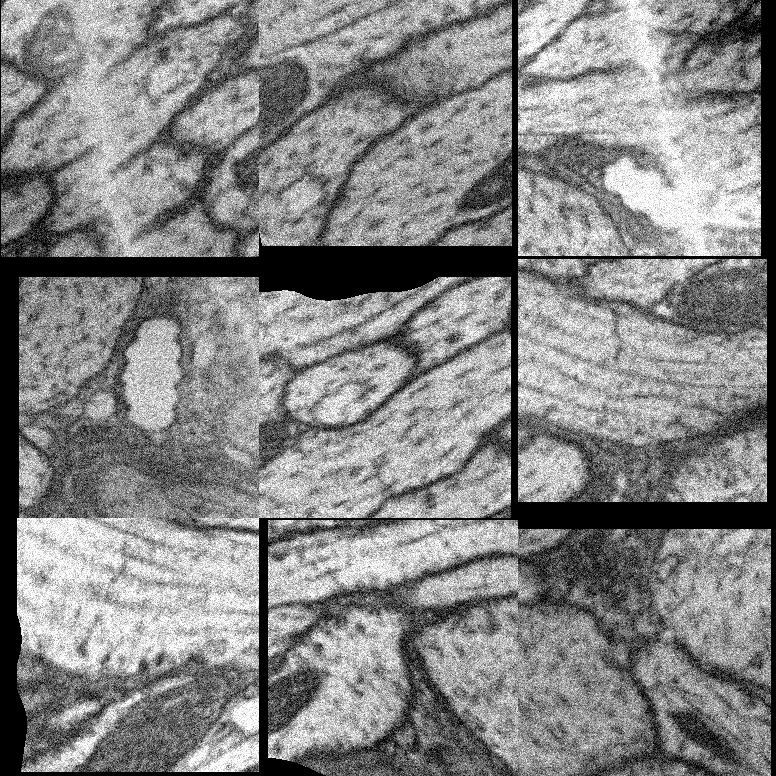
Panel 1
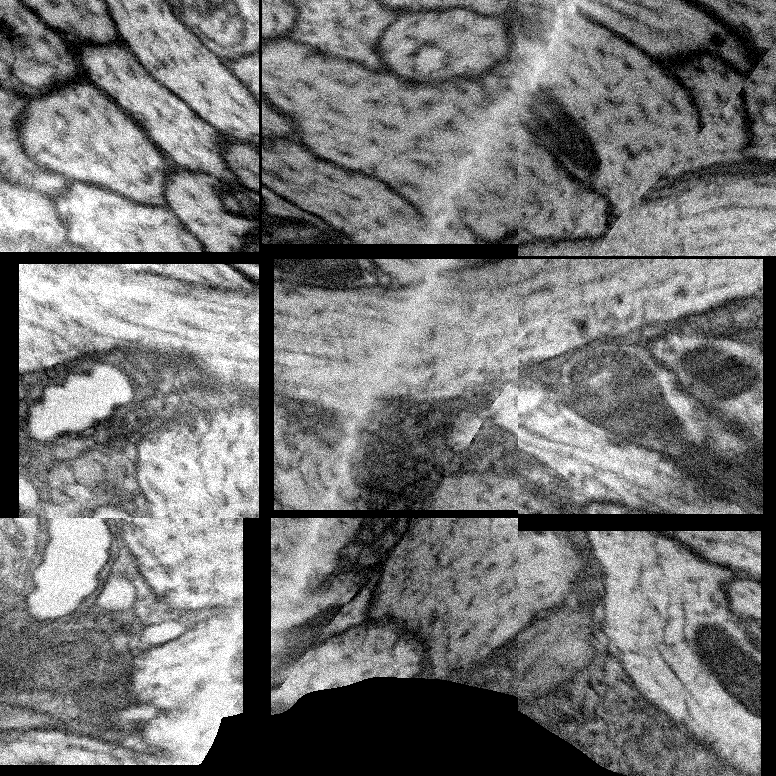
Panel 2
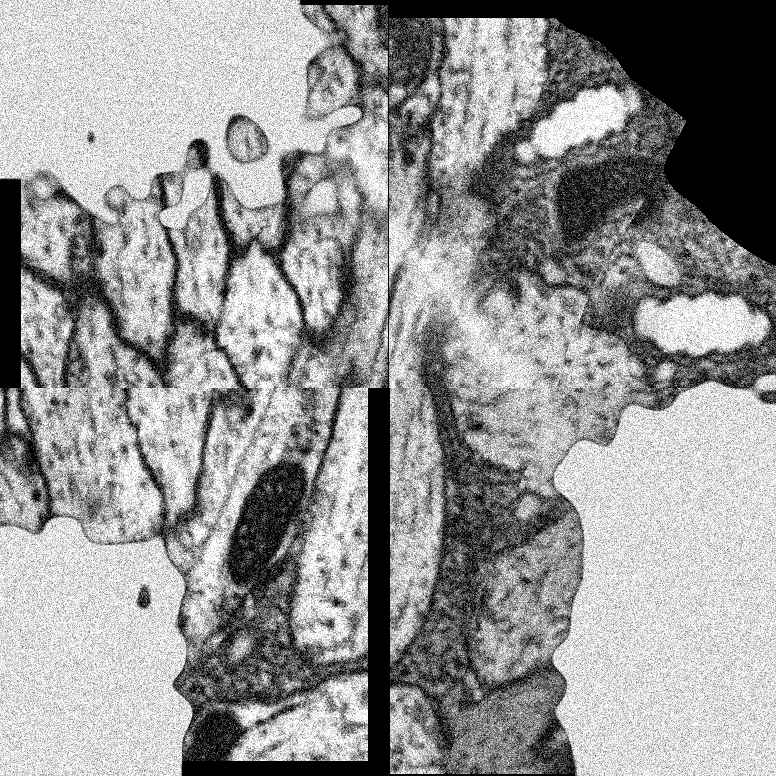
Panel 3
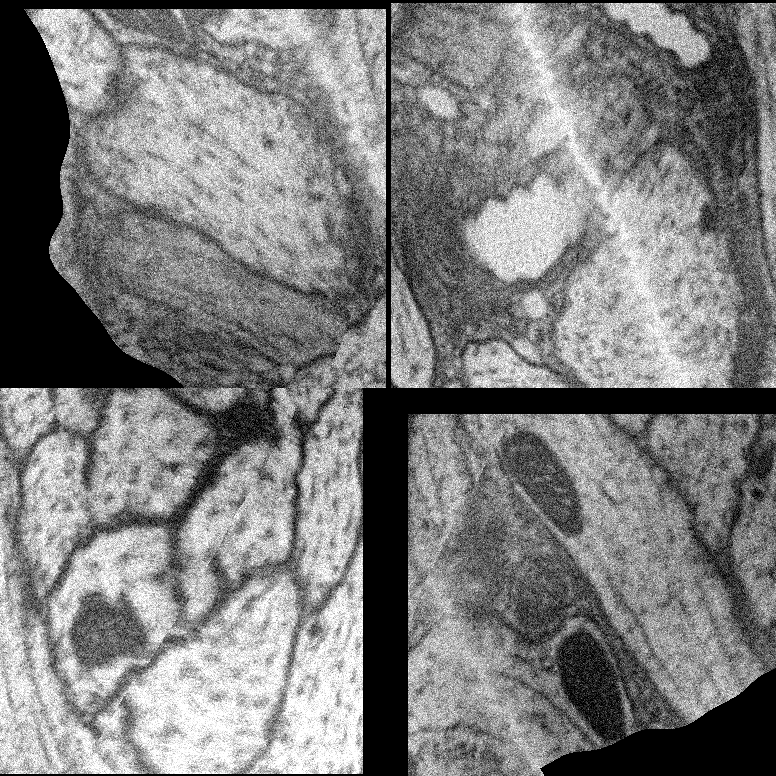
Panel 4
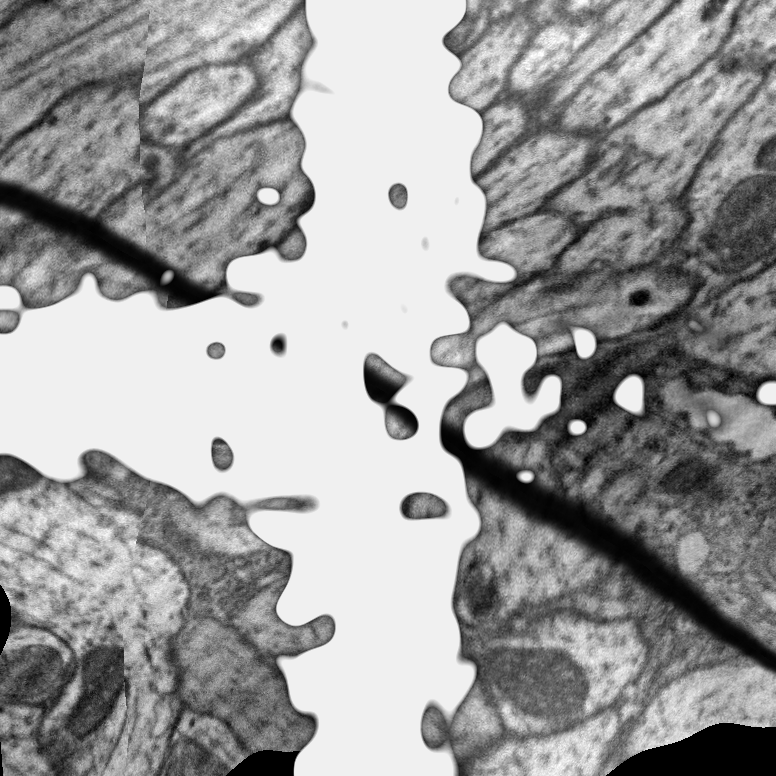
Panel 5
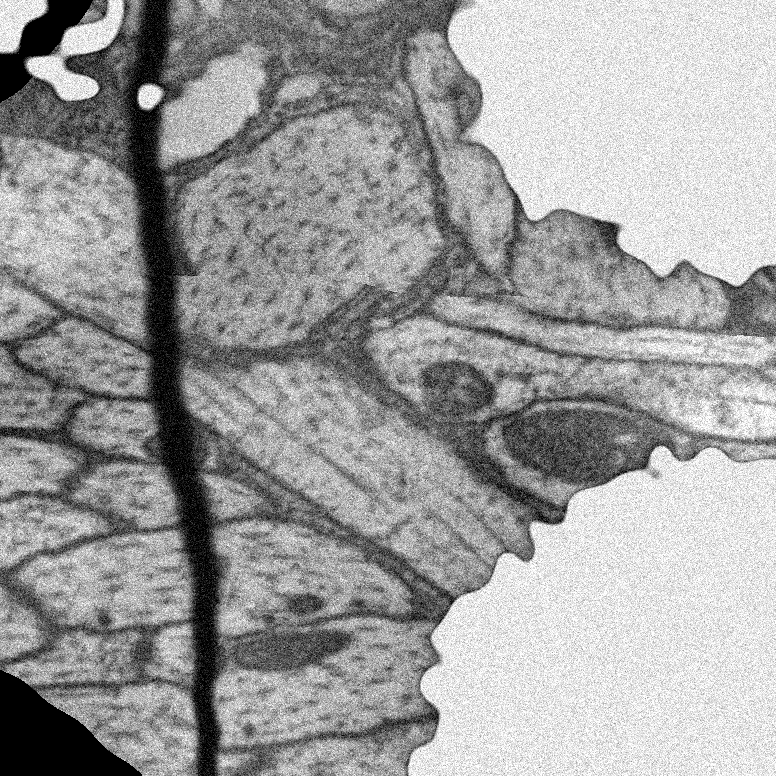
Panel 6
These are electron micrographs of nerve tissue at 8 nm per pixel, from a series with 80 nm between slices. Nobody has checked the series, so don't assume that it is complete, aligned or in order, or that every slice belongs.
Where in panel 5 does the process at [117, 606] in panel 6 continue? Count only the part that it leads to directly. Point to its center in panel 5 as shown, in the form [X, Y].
[231, 202]

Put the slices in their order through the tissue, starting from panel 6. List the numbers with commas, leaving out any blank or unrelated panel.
6, 1, 2, 4, 5, 3

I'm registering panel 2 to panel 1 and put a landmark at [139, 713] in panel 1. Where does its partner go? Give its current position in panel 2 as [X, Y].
[626, 362]

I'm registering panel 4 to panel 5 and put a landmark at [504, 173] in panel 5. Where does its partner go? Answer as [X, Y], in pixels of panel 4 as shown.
[167, 483]

